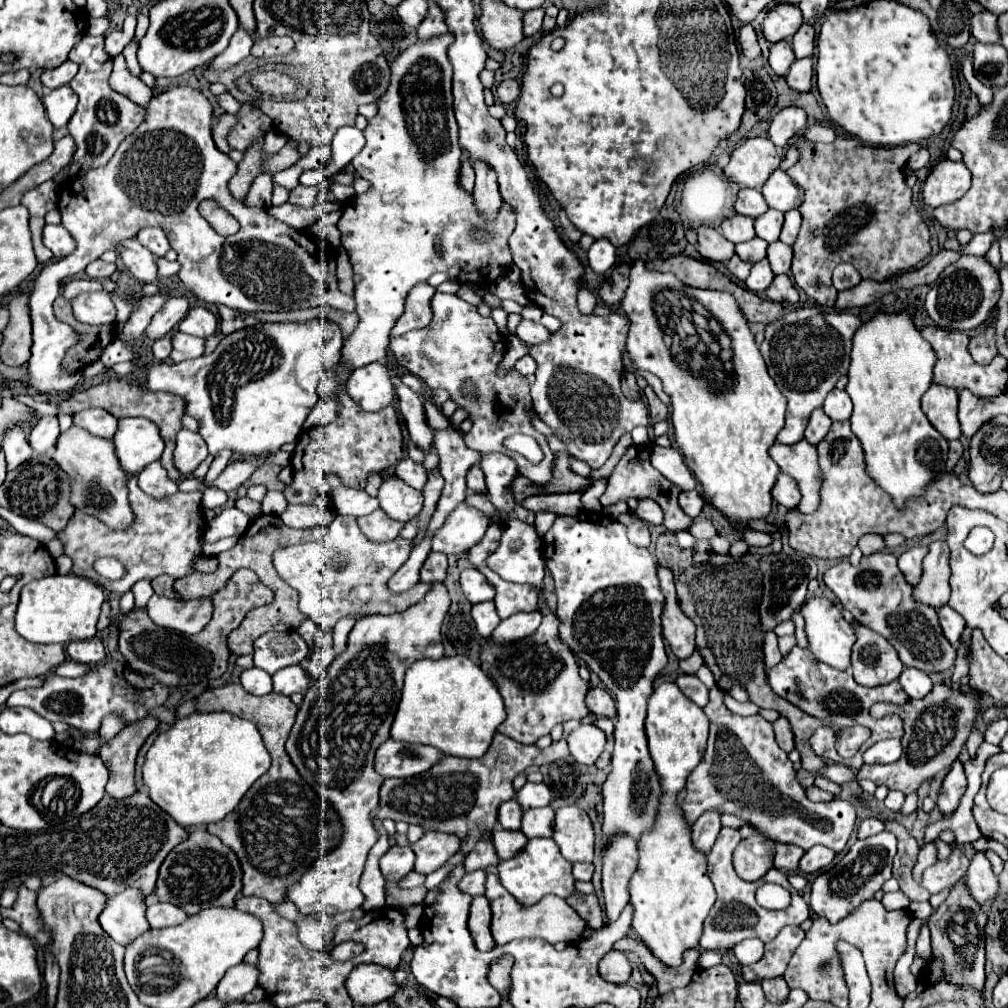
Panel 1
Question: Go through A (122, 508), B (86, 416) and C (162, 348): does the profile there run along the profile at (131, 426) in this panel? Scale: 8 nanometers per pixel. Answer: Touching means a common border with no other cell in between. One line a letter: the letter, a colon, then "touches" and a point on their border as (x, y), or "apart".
A: touches (118, 460)
B: touches (116, 429)
C: apart

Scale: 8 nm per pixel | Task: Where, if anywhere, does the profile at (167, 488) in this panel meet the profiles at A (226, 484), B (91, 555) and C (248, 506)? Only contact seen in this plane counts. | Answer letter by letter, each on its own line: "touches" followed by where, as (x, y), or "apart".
A: apart
B: touches (149, 495)
C: apart

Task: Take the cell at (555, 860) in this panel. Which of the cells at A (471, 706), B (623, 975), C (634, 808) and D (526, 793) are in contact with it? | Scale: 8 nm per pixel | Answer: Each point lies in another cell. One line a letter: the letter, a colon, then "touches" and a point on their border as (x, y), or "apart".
A: apart
B: apart
C: apart
D: apart

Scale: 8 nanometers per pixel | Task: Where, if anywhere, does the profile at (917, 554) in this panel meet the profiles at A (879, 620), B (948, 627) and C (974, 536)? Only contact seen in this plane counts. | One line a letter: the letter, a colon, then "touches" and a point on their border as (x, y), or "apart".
A: touches (902, 572)
B: apart
C: apart

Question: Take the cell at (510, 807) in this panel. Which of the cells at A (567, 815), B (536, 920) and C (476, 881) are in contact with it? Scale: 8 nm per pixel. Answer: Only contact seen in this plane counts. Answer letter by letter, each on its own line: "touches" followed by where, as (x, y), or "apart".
A: apart
B: apart
C: apart

